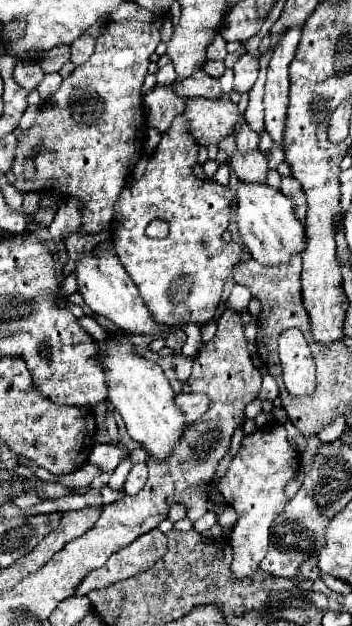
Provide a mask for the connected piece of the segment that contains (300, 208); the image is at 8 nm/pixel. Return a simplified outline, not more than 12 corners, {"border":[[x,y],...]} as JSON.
{"border":[[283,177],[281,193],[293,201],[297,219],[307,213],[307,199],[301,183]]}

